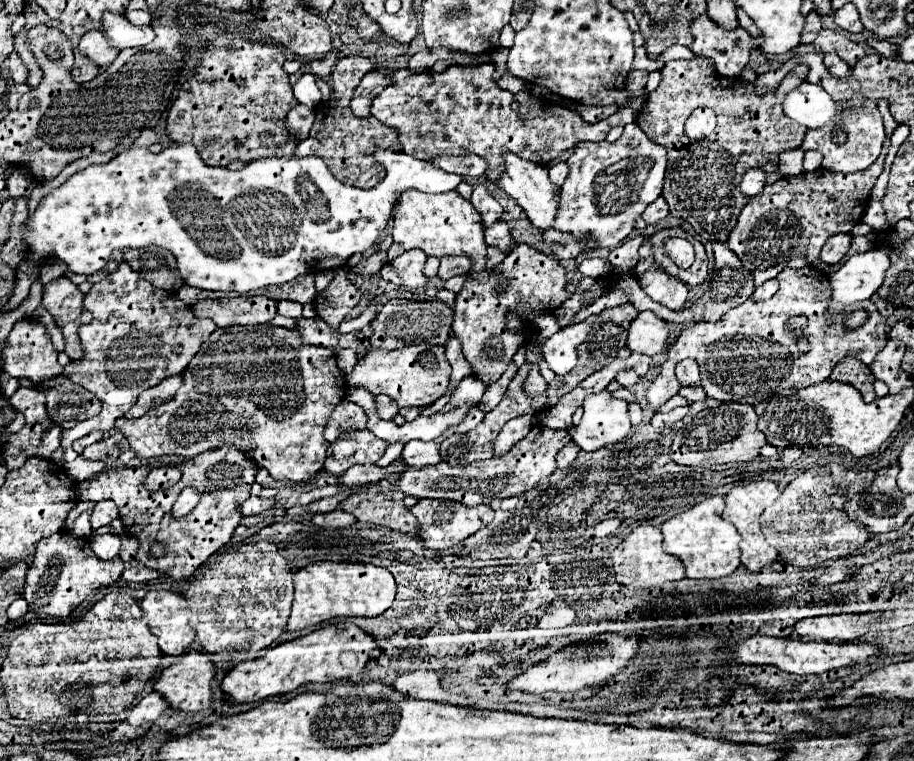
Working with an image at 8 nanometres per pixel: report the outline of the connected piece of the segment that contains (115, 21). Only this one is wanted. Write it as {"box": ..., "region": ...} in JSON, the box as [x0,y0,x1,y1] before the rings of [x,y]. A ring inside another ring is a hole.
{"box":[104,12,154,48],"region":[[[106,12],[104,14],[104,36],[108,38],[110,46],[114,48],[132,48],[132,46],[146,46],[154,40],[152,26],[134,26],[124,16],[116,16]]]}

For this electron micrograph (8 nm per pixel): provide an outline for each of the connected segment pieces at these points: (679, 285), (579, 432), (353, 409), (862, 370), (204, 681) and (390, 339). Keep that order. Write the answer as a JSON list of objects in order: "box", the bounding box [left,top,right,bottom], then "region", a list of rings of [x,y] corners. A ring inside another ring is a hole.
[{"box":[636,262,688,310],"region":[[[656,262],[644,274],[636,274],[636,278],[640,288],[654,302],[660,302],[670,310],[682,310],[688,298],[688,286],[684,286],[684,282],[678,282],[678,278],[666,274]]]},{"box":[570,390,630,452],"region":[[[608,390],[590,394],[582,402],[584,414],[576,428],[570,428],[572,440],[586,452],[622,442],[630,432],[628,404],[614,398]]]},{"box":[324,400,366,442],"region":[[[344,400],[338,404],[338,408],[334,410],[326,430],[324,430],[324,438],[328,442],[334,442],[340,434],[344,432],[352,432],[352,430],[364,430],[366,428],[366,414],[360,406]]]},{"box":[830,358,876,402],"region":[[[844,358],[836,364],[830,380],[836,382],[846,382],[852,384],[866,402],[874,402],[876,394],[874,394],[874,374],[870,372],[870,368],[862,362],[858,362],[858,358]]]},{"box":[154,652,214,712],"region":[[[188,652],[178,660],[176,664],[168,666],[160,678],[154,682],[154,690],[168,702],[170,708],[174,710],[184,710],[184,712],[198,712],[204,710],[212,704],[212,692],[210,692],[210,682],[214,680],[214,664],[208,660],[206,654],[202,652]]]},{"box":[370,300,454,350],"region":[[[390,300],[384,304],[380,314],[372,320],[374,336],[370,338],[370,346],[386,348],[386,350],[396,350],[396,348],[404,348],[406,344],[420,344],[420,342],[444,346],[452,336],[452,316],[454,316],[452,308],[440,300],[432,300],[432,302]]]}]

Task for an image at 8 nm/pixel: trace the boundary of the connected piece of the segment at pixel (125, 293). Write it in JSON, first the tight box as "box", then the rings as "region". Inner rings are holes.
{"box":[62,262,216,448],"region":[[[122,262],[116,272],[92,284],[84,296],[84,308],[94,316],[90,324],[80,328],[86,356],[84,360],[70,362],[64,368],[64,376],[70,376],[70,380],[96,394],[96,398],[102,398],[102,412],[66,430],[62,448],[70,448],[74,440],[92,430],[112,430],[114,422],[134,406],[138,394],[172,374],[184,372],[192,356],[198,354],[200,346],[216,330],[214,322],[196,318],[192,308],[180,302],[176,292],[154,288],[126,262]]]}

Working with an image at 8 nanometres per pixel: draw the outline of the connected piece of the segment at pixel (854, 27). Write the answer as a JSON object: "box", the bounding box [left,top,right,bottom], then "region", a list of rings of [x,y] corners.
{"box":[834,4,864,32],"region":[[[844,4],[840,10],[834,12],[834,22],[842,28],[842,30],[848,30],[848,32],[862,32],[864,26],[858,18],[858,10],[854,4]]]}

